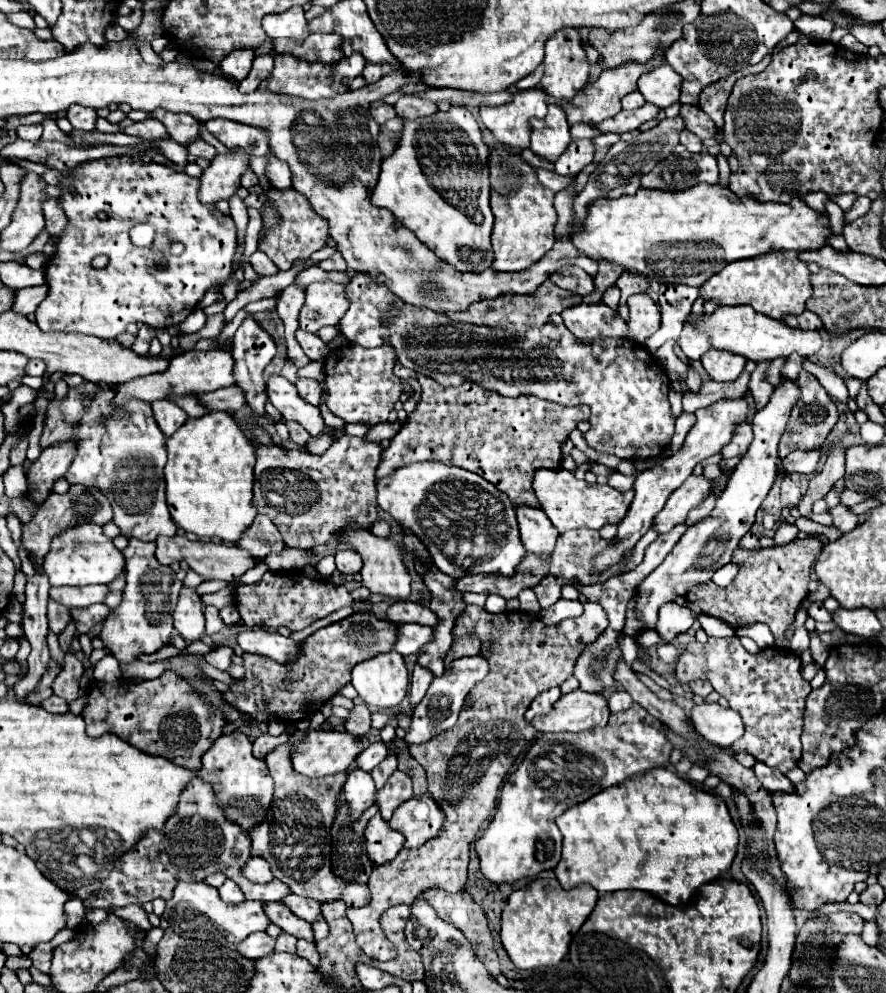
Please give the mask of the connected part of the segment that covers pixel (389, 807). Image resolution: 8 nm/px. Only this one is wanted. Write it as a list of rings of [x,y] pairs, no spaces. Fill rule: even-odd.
[[[396,770],[392,772],[392,776],[388,778],[388,782],[376,790],[374,794],[374,804],[378,806],[380,814],[384,820],[390,820],[390,816],[394,814],[394,810],[412,798],[412,780],[408,774]]]

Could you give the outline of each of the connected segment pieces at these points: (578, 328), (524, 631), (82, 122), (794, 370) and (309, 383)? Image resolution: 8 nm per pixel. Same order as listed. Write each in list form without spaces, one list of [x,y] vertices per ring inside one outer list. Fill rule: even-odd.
[[[578,304],[562,310],[566,328],[578,338],[600,338],[600,336],[628,336],[628,324],[622,316],[606,304]]]
[[[588,602],[582,616],[566,622],[570,622],[570,626],[556,624],[552,634],[552,626],[546,626],[540,618],[534,618],[534,614],[502,612],[494,616],[482,606],[466,606],[464,614],[458,618],[452,632],[454,638],[478,636],[482,640],[482,656],[490,660],[490,672],[482,682],[478,682],[478,686],[474,686],[474,690],[470,690],[472,706],[464,706],[452,730],[438,734],[430,742],[410,746],[412,758],[426,770],[428,792],[444,812],[444,824],[442,830],[424,846],[416,850],[402,848],[392,862],[376,866],[370,874],[370,904],[364,908],[348,908],[348,920],[354,926],[356,942],[366,956],[374,960],[396,958],[396,946],[386,942],[380,928],[380,916],[386,908],[410,904],[418,892],[434,886],[446,892],[464,890],[470,844],[484,820],[494,812],[500,786],[510,766],[516,756],[530,746],[536,734],[532,724],[524,720],[524,712],[540,692],[560,686],[568,676],[572,676],[574,664],[586,644],[596,642],[598,634],[606,630],[608,616],[602,606]]]
[[[70,106],[70,110],[66,110],[66,118],[78,130],[94,130],[96,110],[90,110],[84,106]]]
[[[792,354],[792,358],[786,360],[780,376],[786,378],[786,380],[796,380],[800,372],[802,372],[802,358],[798,354]]]
[[[298,378],[296,388],[298,388],[298,394],[300,394],[306,402],[310,402],[310,404],[314,404],[314,406],[318,406],[318,404],[322,402],[322,386],[320,386],[320,382],[316,382],[316,380],[306,380],[306,378]]]

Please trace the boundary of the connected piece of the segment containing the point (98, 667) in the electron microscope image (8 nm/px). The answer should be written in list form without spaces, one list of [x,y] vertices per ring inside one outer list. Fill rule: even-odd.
[[[106,654],[100,662],[94,664],[94,680],[98,682],[116,682],[122,678],[118,660],[112,654]]]

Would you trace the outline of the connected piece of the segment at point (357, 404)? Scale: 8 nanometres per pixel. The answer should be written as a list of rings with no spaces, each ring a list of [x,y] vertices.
[[[346,344],[332,350],[324,362],[328,410],[346,422],[366,422],[370,426],[386,422],[390,410],[402,394],[402,380],[392,372],[394,362],[396,354],[388,344],[378,348]]]

